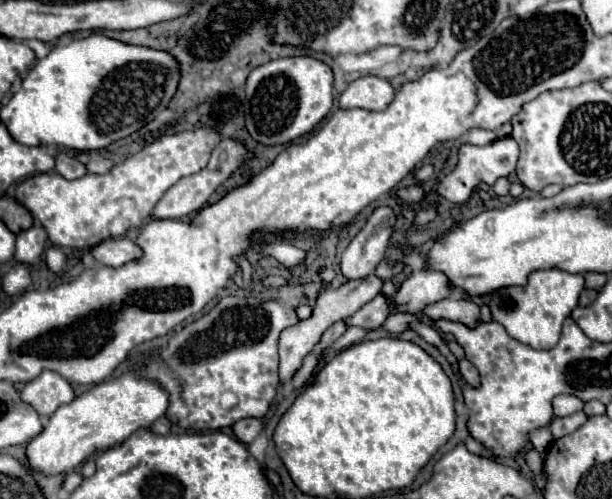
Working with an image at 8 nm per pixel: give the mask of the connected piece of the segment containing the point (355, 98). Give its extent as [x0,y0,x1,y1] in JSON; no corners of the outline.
[339,76,395,110]

